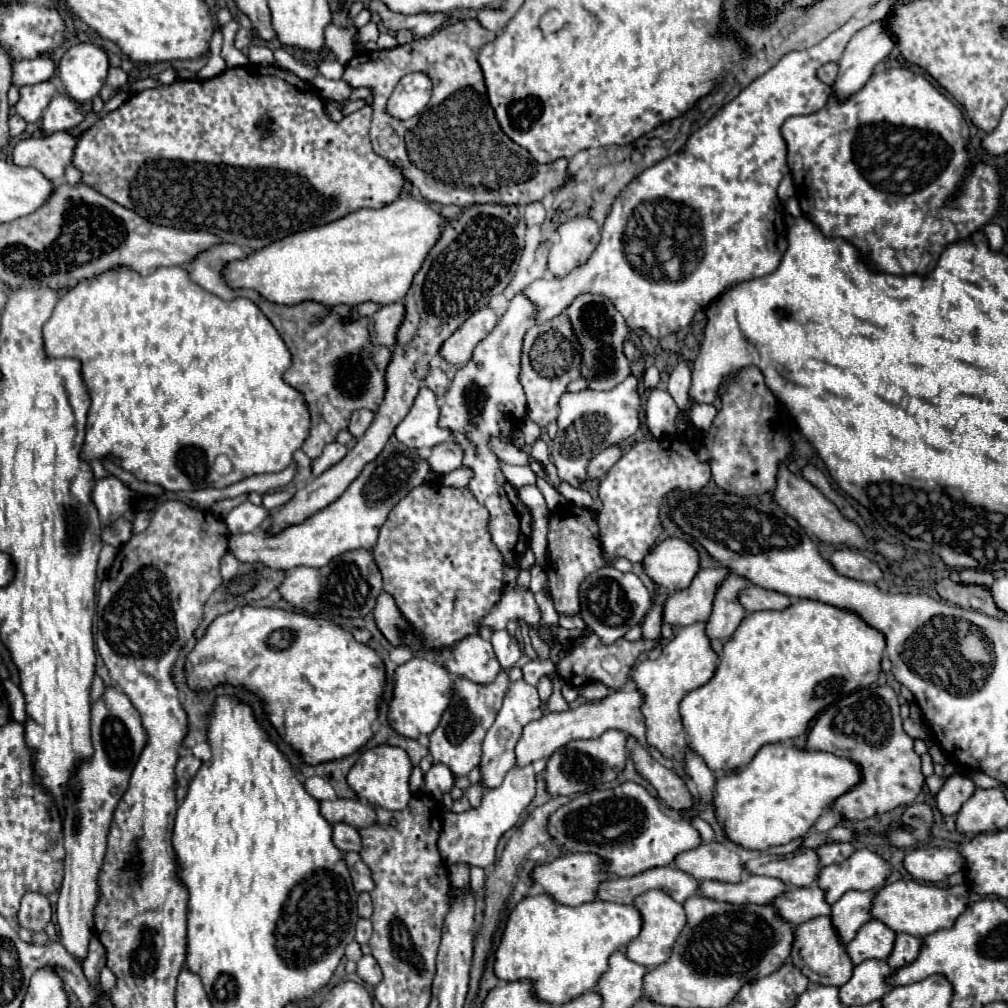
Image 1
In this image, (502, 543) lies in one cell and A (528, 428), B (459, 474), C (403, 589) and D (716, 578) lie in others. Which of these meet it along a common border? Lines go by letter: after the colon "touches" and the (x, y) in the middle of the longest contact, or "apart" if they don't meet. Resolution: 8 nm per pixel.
A: touches (522, 419)
B: touches (472, 475)
C: touches (488, 523)
D: apart

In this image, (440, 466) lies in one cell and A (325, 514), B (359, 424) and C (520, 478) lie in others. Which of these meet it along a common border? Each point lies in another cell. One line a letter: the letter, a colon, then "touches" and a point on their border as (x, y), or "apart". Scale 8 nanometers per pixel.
A: touches (430, 466)
B: apart
C: apart

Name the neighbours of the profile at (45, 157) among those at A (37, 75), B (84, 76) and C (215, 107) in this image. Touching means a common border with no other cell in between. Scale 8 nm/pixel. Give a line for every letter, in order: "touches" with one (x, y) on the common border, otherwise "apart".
A: apart
B: apart
C: touches (74, 149)

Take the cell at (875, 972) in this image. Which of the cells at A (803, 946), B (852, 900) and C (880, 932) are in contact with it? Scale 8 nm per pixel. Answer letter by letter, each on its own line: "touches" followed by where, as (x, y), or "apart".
A: touches (850, 977)
B: apart
C: touches (871, 958)

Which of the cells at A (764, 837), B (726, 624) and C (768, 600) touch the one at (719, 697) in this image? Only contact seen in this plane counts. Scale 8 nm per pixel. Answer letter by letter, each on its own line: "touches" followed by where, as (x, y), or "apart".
A: touches (754, 756)
B: touches (738, 627)
C: touches (771, 609)

